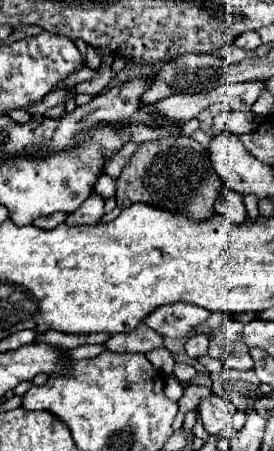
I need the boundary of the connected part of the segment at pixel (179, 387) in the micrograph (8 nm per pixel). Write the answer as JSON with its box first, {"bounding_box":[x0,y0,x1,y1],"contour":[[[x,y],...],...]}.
{"bounding_box":[164,377,184,403],"contour":[[[168,377],[168,379],[166,379],[164,393],[166,393],[166,397],[168,397],[170,401],[176,403],[176,401],[182,397],[182,393],[184,393],[184,385],[182,385],[176,377]]]}

